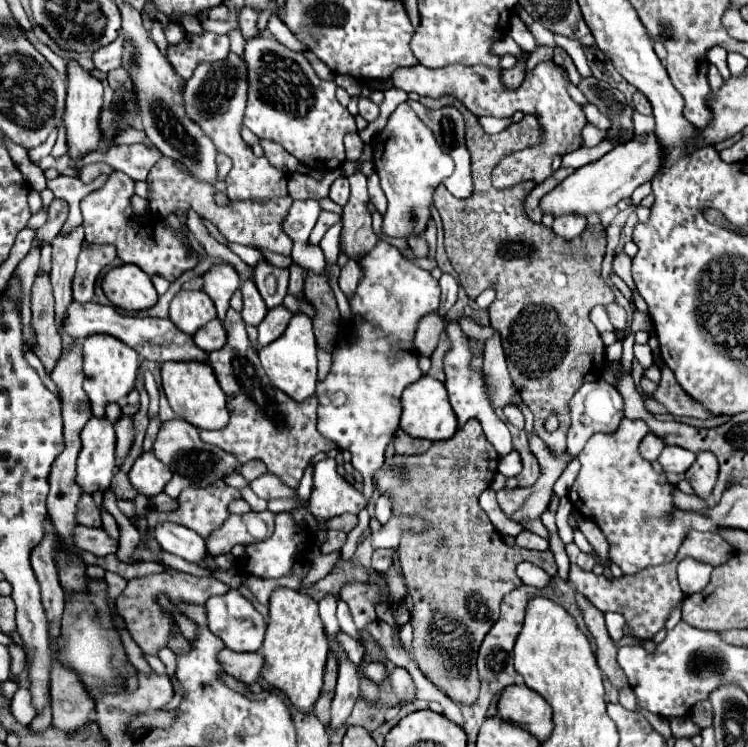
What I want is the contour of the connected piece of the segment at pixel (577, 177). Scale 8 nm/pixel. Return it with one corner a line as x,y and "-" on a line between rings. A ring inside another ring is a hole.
654,131
642,137
642,141
634,137
632,141
618,145
616,149
606,153
602,159
576,169
554,191
542,197
540,207
544,213
552,213
554,217
564,213
580,213
580,215
588,215
592,211
600,213
608,207
614,207
620,199
630,197
636,187
652,181
652,177
662,173
662,155
664,151

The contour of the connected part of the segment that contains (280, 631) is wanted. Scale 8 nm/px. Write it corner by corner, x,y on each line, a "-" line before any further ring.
276,589
270,599
270,623
262,647
262,679
266,679
272,689
282,691
298,711
312,715
314,703
322,693
322,675
328,655
328,639
318,615
318,603
300,591

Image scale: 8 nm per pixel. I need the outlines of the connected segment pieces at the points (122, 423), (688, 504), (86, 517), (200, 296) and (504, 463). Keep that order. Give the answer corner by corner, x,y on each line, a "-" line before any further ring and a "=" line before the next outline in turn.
122,415
114,423
114,429
116,429
116,471
118,471
126,459
132,443
134,443
134,437
136,437
132,415
=
676,491
674,493
674,499
676,499
676,505
680,509
688,509
688,511
700,511
700,509
706,509
706,501
696,497
696,495
684,495
682,491
=
82,495
80,503
78,503
78,515
76,515
80,525
86,527
102,527
102,519
100,519
100,511
92,499
92,495
=
178,291
170,303
170,319
178,329
194,335
208,321
216,319
212,299
204,291
=
512,451
510,455
500,457
498,471
500,471
504,477
516,477
516,475
522,471
522,461
520,461
518,451

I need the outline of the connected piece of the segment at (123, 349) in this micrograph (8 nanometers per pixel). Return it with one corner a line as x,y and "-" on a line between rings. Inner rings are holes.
92,335
86,337
84,343
84,391
90,397
92,413
96,417
104,415
104,407
110,401
124,401
124,397
132,391
136,373
138,373
138,353
128,349
120,339
108,335

